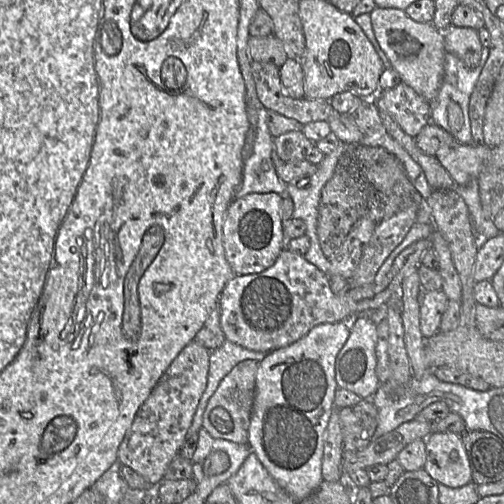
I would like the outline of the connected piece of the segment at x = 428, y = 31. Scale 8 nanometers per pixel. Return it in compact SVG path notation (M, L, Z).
M375 7L370 12L375 37L382 51L396 70L403 83L412 87L430 103L434 103L444 78L445 41L443 32L438 31L432 23L419 23L411 19L405 11L395 8Z

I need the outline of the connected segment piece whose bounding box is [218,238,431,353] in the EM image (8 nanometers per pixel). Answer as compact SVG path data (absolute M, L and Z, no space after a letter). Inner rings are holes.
M430 238L421 239L405 248L394 260L393 265L381 284L350 287L344 294L337 295L330 288L329 275L314 264L284 248L275 263L259 273L234 275L220 294L218 307L221 314L221 328L225 339L252 351L270 353L282 349L304 337L312 328L324 323L349 321L358 314L384 308L394 294L399 293L405 273L420 263L425 250L431 249Z

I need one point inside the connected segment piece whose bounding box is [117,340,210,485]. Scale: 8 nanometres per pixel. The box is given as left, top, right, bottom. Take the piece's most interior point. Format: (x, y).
(159, 429)

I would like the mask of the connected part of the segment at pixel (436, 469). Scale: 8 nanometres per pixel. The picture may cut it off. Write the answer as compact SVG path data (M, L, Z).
M431 433L426 438L423 469L438 483L451 488L472 481L471 467L461 434Z

